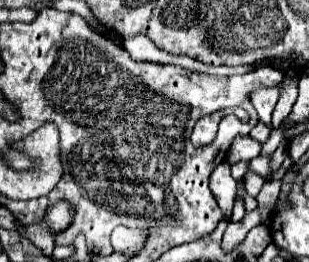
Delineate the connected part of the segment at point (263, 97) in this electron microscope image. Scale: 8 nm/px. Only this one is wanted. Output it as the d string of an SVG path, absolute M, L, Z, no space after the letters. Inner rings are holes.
M281 81L277 87L271 87L271 89L265 89L265 87L259 87L259 89L253 89L249 93L249 99L253 103L253 107L257 109L257 115L263 123L269 123L271 125L271 113L273 113L273 107L281 95L281 87L285 85L285 81Z

